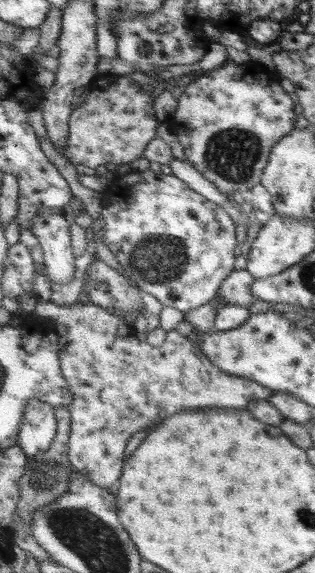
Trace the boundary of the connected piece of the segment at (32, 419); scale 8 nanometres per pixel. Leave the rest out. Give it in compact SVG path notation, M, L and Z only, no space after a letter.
M31 398L27 402L19 443L27 457L45 452L54 443L55 436L58 435L58 419L55 409L55 406L39 398Z

